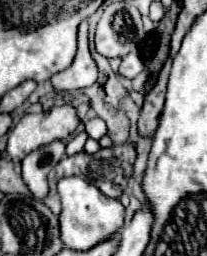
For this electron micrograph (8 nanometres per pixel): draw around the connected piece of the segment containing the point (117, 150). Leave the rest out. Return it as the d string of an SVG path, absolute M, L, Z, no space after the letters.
M129 143L123 145L113 145L111 149L101 149L95 155L87 155L87 153L77 153L73 157L65 157L61 159L49 173L49 209L59 215L61 213L61 203L59 203L59 195L57 195L57 181L61 177L67 175L79 175L79 177L87 177L91 183L95 183L105 195L109 197L119 197L133 173L133 163L135 163L135 151Z

